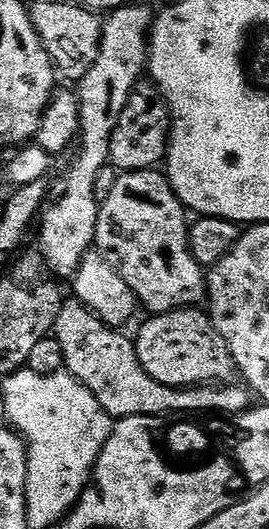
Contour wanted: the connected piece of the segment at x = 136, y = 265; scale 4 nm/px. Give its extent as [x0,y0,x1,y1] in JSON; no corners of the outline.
[94,176,207,315]

